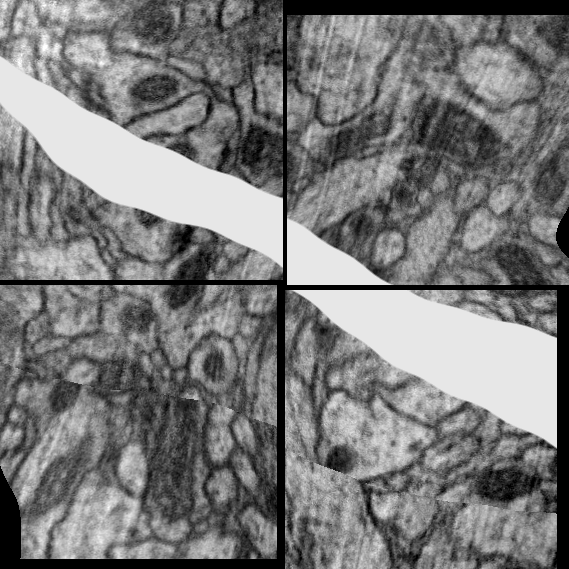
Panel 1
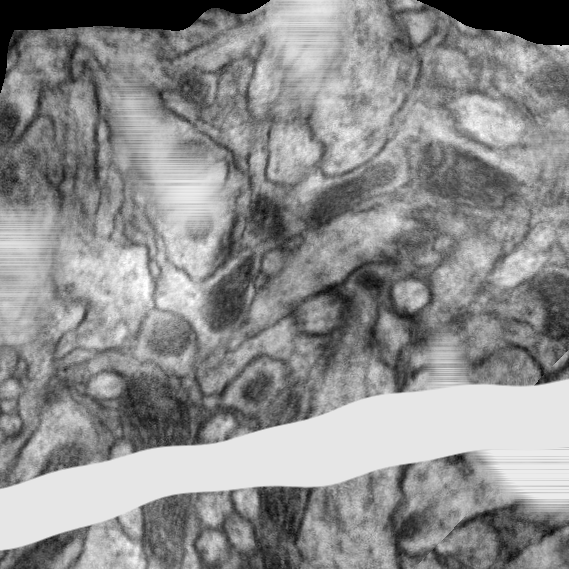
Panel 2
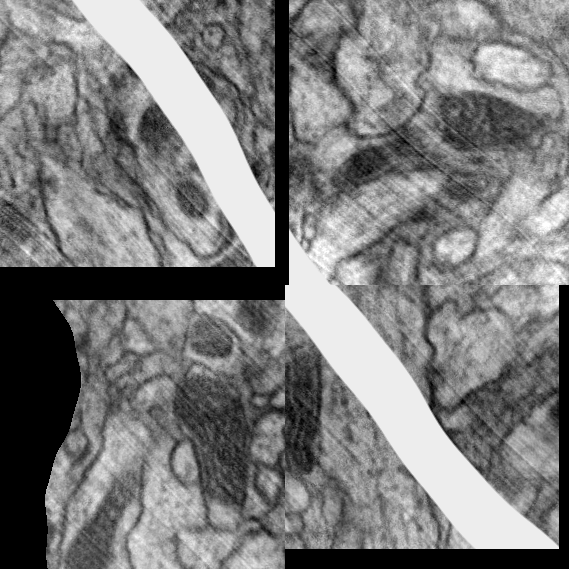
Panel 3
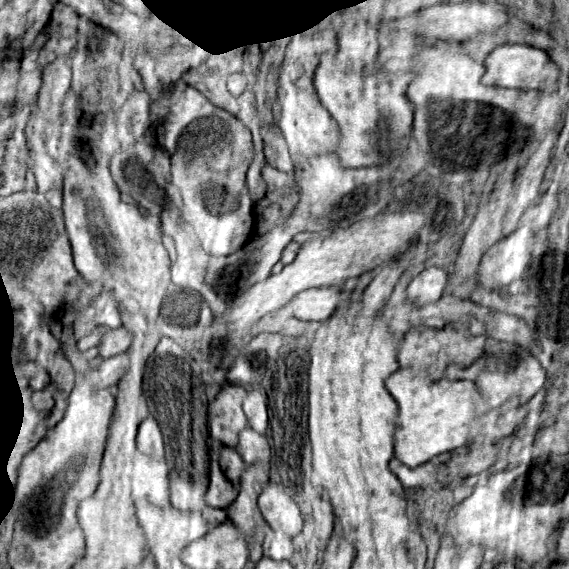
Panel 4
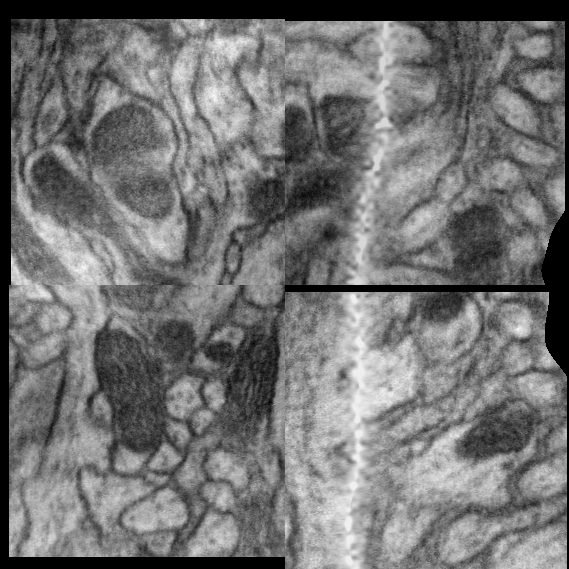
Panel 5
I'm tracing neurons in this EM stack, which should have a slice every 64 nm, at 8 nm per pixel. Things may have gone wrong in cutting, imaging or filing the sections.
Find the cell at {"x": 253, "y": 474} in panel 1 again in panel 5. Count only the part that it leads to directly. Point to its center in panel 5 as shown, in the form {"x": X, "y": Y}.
{"x": 203, "y": 419}

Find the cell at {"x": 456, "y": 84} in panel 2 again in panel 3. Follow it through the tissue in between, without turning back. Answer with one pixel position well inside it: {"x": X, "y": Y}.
{"x": 458, "y": 18}

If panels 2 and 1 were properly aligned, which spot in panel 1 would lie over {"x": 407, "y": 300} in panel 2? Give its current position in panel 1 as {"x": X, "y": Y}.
{"x": 385, "y": 250}

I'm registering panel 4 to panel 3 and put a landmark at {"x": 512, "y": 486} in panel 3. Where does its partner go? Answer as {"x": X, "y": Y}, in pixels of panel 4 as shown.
{"x": 463, "y": 544}

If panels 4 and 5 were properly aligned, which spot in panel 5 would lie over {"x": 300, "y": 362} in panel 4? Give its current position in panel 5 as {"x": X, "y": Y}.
{"x": 266, "y": 354}

